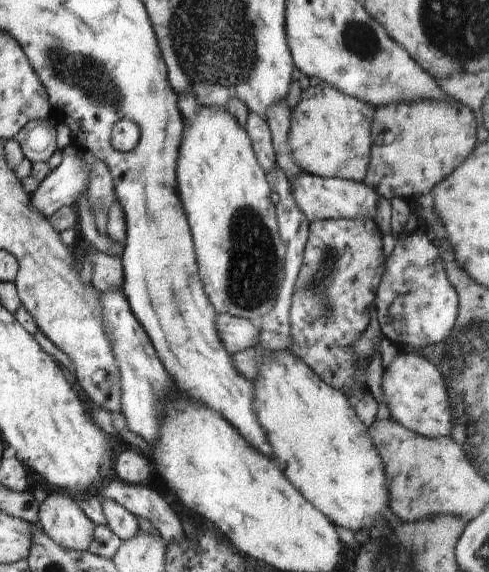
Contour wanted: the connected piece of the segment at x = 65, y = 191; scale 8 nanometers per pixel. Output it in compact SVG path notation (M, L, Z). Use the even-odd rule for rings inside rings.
M67 145L62 150L63 161L53 169L47 179L31 193L31 205L49 218L61 207L76 206L79 195L87 191L91 175L86 163L78 157L78 151L73 145Z

